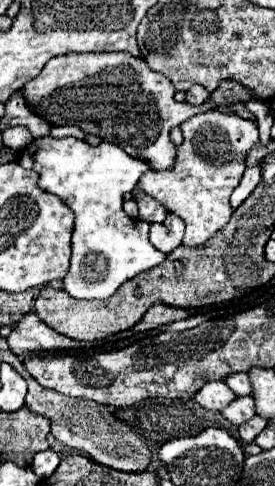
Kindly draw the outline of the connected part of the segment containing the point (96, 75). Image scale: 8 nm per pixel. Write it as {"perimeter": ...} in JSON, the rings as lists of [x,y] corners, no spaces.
{"perimeter":[[[108,52],[108,54],[64,54],[54,56],[42,70],[40,76],[30,80],[22,88],[28,106],[48,122],[54,122],[54,126],[78,126],[88,134],[100,136],[104,142],[118,144],[122,150],[126,150],[130,156],[146,160],[152,170],[170,170],[174,166],[176,150],[174,142],[170,140],[170,130],[174,126],[180,126],[188,116],[194,116],[198,112],[212,110],[216,106],[228,106],[234,102],[248,102],[254,96],[250,90],[236,82],[222,82],[222,86],[210,96],[208,102],[202,106],[192,106],[186,102],[174,100],[174,86],[168,82],[166,76],[150,70],[142,58],[134,58],[128,52]]]}

